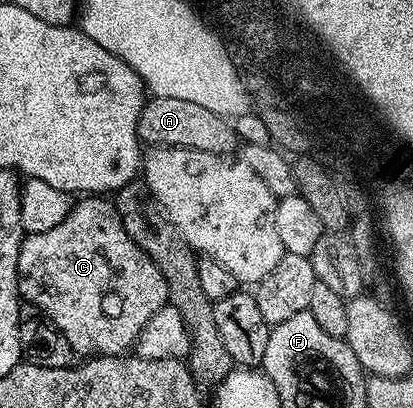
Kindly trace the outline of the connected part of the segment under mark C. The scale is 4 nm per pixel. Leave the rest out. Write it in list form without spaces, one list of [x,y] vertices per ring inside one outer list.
[[[85,196],[74,201],[69,215],[48,232],[22,237],[17,269],[17,292],[67,338],[77,356],[121,356],[134,349],[141,328],[169,300],[163,272],[127,236],[112,201],[105,196]]]

